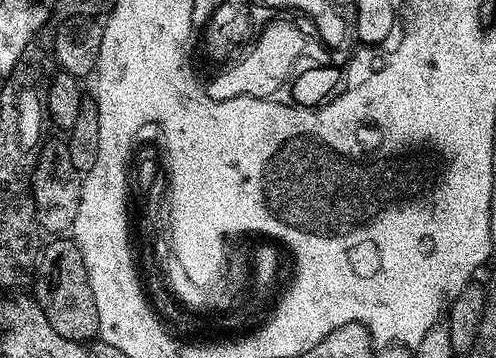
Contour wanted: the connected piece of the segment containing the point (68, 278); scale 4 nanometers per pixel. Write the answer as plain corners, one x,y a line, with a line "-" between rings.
56,238
53,244
45,243
40,253
34,277
34,299
42,306
50,326
62,334
62,338
92,342
97,339
98,306
94,306
94,290
86,274
86,262
82,250
78,250
75,240

